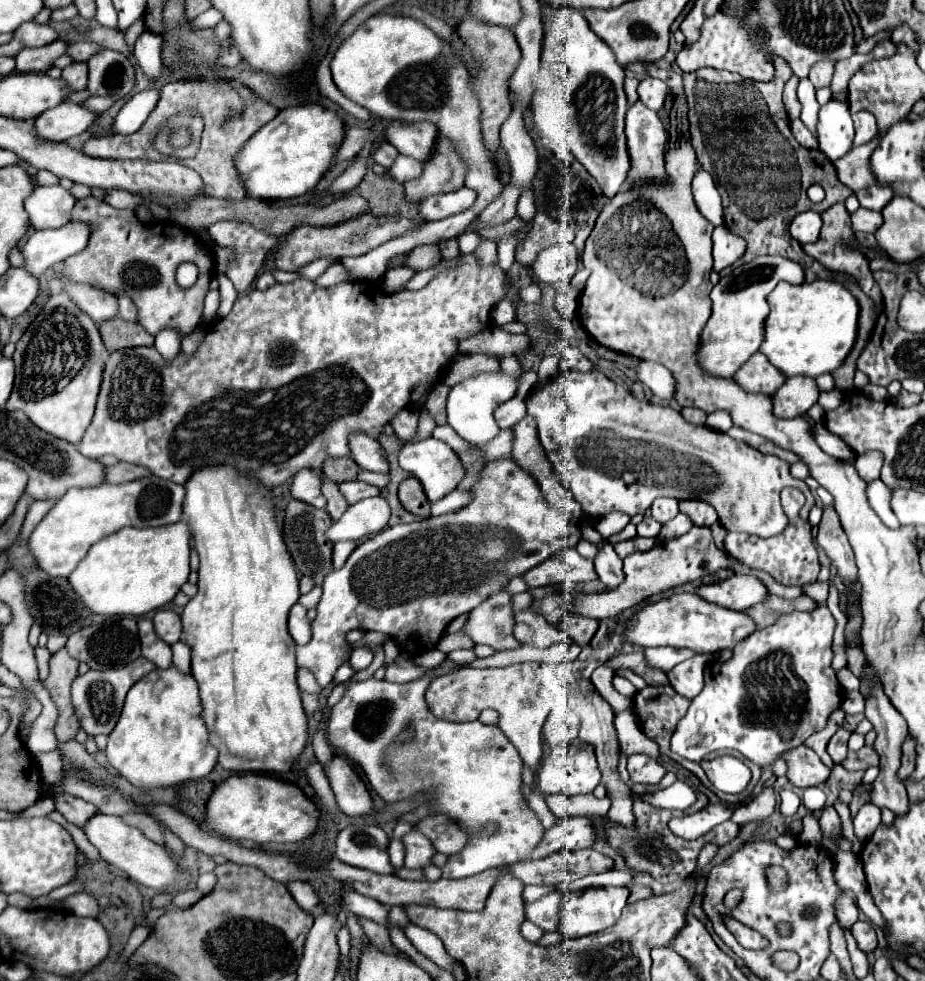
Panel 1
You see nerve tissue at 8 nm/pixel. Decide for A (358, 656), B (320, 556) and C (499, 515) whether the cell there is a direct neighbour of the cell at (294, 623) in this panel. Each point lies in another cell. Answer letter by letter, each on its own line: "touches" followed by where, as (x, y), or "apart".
A: apart
B: apart
C: touches (311, 636)

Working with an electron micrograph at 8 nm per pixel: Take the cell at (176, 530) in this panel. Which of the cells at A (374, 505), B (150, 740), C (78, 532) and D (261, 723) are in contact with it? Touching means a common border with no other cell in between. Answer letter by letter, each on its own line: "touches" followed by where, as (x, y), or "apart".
A: apart
B: apart
C: touches (118, 531)
D: touches (188, 527)

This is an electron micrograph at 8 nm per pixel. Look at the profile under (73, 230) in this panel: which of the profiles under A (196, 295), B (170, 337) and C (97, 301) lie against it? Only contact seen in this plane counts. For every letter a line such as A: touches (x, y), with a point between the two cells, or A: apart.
A: touches (87, 240)
B: apart
C: apart

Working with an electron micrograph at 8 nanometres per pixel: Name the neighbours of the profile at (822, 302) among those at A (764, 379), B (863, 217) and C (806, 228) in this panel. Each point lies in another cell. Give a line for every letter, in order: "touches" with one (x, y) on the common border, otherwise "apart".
A: touches (773, 364)
B: apart
C: apart

